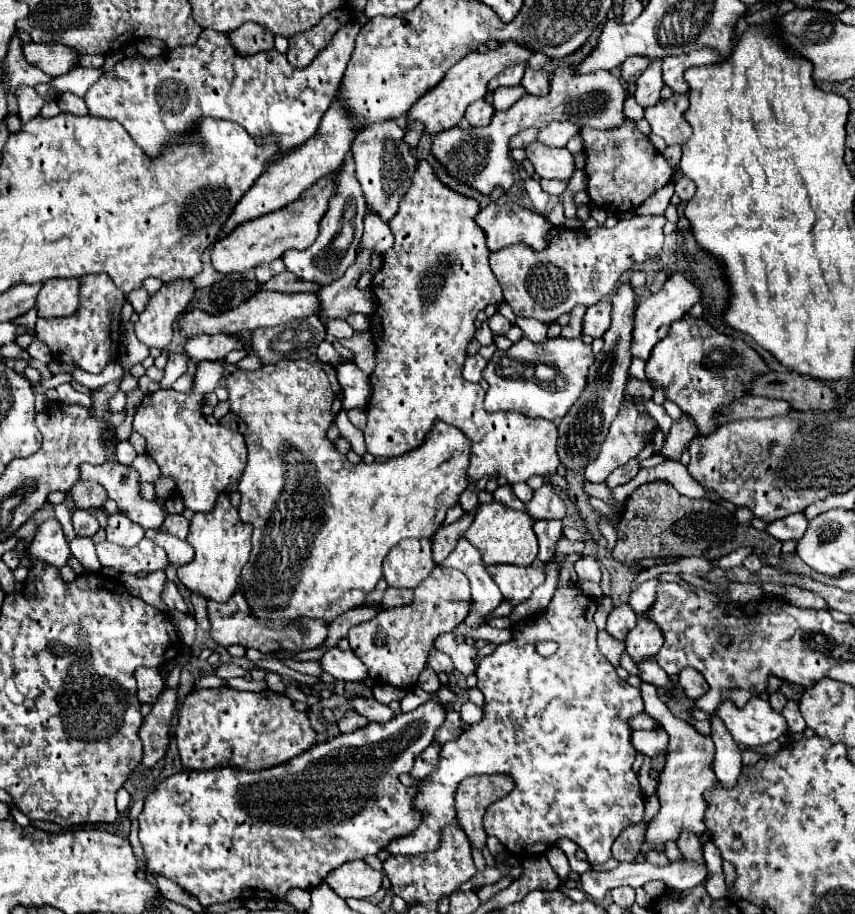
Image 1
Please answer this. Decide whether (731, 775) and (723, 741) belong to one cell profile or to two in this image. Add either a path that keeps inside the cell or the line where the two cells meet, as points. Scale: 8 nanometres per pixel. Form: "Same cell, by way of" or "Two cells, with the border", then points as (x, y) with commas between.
Same cell, by way of (727, 757)

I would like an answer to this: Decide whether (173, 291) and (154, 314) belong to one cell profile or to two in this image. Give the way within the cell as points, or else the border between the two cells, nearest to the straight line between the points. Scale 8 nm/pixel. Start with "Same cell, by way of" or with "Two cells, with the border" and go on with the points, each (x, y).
Same cell, by way of (161, 297)

